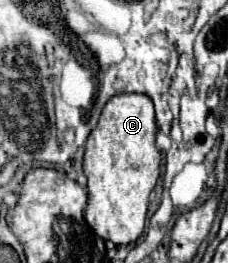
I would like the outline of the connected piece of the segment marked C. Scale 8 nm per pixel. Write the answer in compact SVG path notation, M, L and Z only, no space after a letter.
M130 93L112 97L100 115L98 127L90 133L84 153L88 177L86 221L102 237L116 245L134 243L146 223L150 193L160 177L160 151L156 149L154 103L148 95Z

